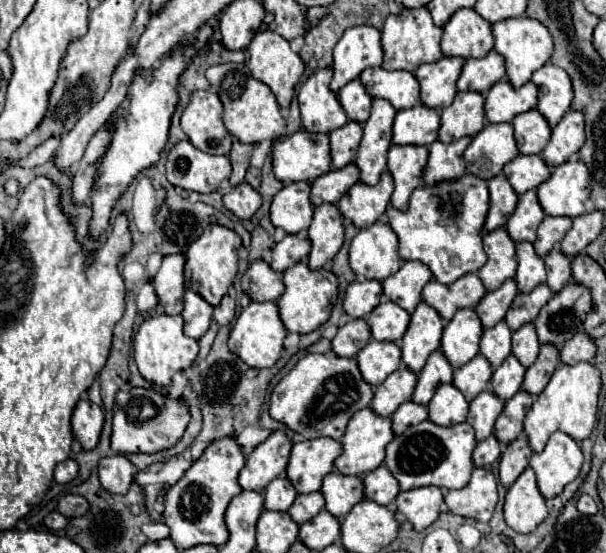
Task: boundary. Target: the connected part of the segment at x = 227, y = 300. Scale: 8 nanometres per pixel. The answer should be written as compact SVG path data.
M224 296L224 300L214 308L214 320L220 326L228 326L236 316L236 302L230 296Z

